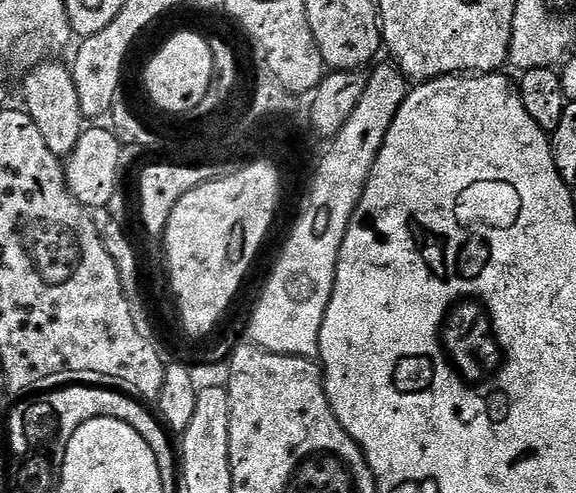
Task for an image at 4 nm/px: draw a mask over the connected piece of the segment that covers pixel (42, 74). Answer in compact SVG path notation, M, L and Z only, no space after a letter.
M37 62L33 73L25 80L25 103L31 119L39 126L47 145L58 158L68 158L75 150L82 132L87 127L87 118L79 104L79 90L70 65Z

